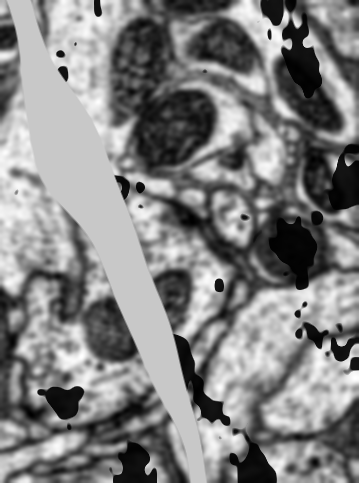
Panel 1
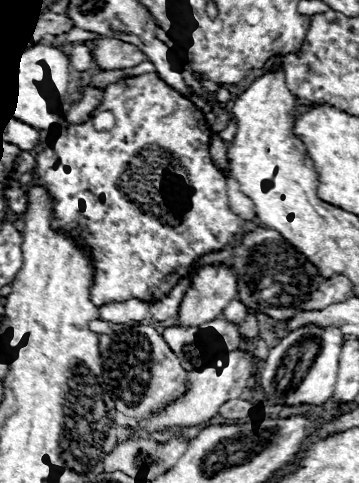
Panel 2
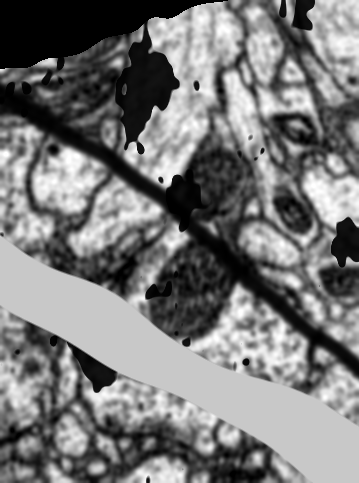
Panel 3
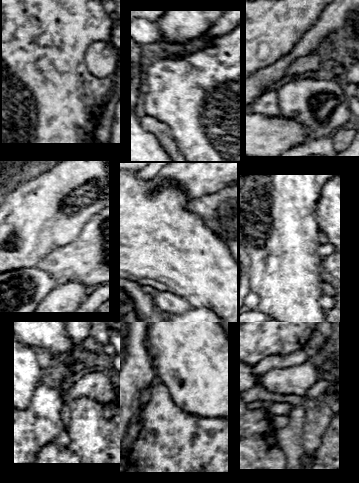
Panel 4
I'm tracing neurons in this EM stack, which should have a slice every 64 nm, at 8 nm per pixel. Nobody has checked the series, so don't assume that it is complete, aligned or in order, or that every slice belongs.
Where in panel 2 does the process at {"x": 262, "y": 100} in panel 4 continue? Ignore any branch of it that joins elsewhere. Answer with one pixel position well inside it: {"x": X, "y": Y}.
{"x": 350, "y": 378}

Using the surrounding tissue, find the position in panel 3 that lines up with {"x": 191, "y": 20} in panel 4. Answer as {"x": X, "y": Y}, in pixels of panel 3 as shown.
{"x": 270, "y": 248}

